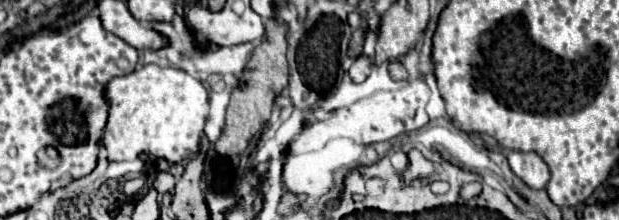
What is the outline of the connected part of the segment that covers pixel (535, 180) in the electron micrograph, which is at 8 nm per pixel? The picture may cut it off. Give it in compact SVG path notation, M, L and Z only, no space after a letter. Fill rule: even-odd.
M508 152L508 164L530 188L544 188L550 180L550 168L536 152Z

